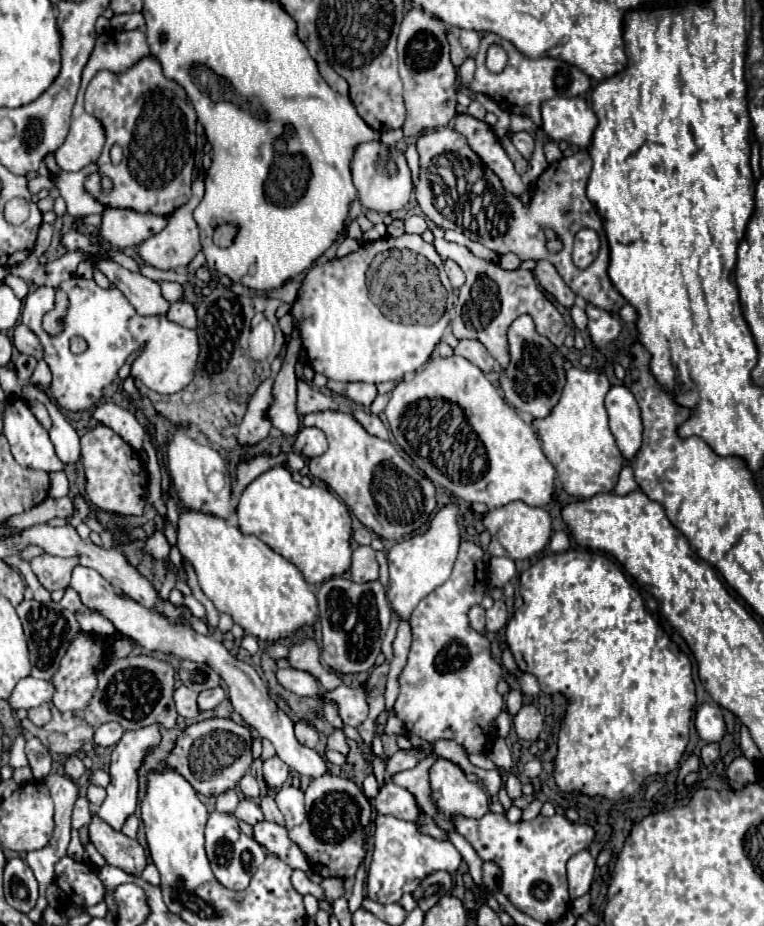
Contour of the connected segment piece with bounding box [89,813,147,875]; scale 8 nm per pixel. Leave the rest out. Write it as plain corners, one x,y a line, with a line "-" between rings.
95,813
93,823
89,823
89,839
109,865
119,867
129,875
141,875
141,871
147,867
145,849
121,831
113,831

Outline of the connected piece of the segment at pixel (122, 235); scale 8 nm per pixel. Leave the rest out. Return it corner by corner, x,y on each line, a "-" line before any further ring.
105,209
101,223
101,237
117,247
135,247
165,229
171,215
137,213
133,209

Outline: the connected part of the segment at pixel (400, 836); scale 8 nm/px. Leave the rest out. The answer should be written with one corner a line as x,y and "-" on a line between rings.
379,815
375,819
375,841
373,841
373,859
367,875
367,895
379,903
397,903
401,895
413,893
419,883
433,871
455,873
461,865
461,855
447,839
435,839
421,833
415,823
395,819
389,815

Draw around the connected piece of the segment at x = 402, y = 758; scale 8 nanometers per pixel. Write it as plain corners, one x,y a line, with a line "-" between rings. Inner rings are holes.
397,751
385,765
385,783
393,781
393,775
399,773
399,771
405,771
405,769
411,769
419,763
419,759
425,755
425,751

